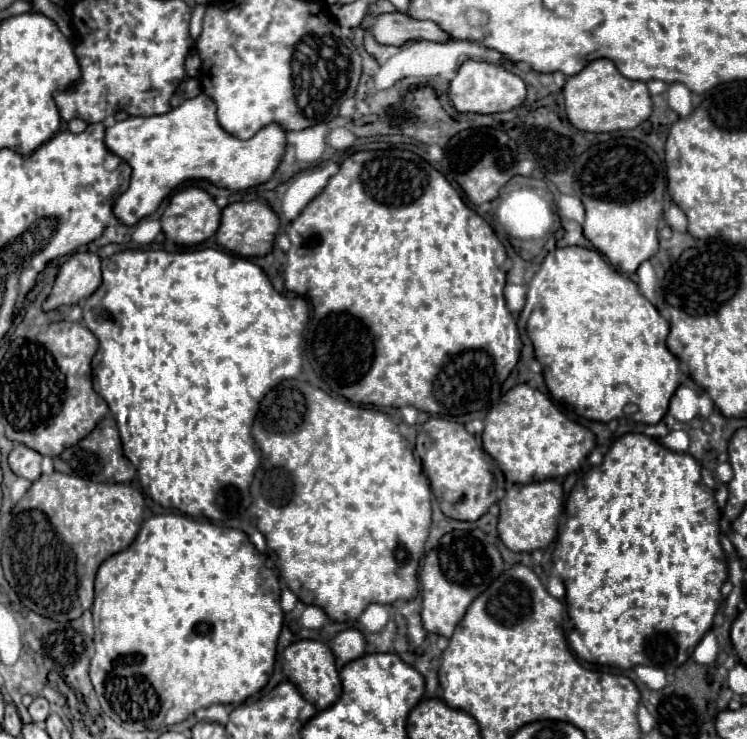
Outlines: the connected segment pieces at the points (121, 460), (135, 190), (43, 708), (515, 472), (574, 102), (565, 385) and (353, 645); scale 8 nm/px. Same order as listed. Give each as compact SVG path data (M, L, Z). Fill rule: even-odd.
M108 415L98 423L98 427L86 439L78 441L74 447L68 447L62 455L56 455L54 469L60 473L68 473L68 475L76 475L76 477L100 481L100 483L130 481L134 477L134 469L132 469L132 463L126 457L122 457L120 451L122 451L122 443L120 443L116 421ZM108 459L110 459L110 463L108 463Z
M206 93L186 99L166 115L128 117L124 121L116 121L106 129L106 133L108 149L132 167L130 187L114 205L114 215L124 225L136 225L142 217L154 213L162 199L188 179L208 181L230 191L266 183L284 155L288 135L288 131L278 123L262 127L250 141L242 141L226 133L216 119L216 103Z
M36 697L32 701L32 705L28 707L28 713L30 713L34 723L44 723L44 719L50 715L50 705L48 705L48 701L44 697Z
M516 385L486 415L482 445L484 445L484 451L502 469L502 473L508 481L512 481L512 483L536 483L536 481L564 477L568 473L578 471L582 465L582 459L594 449L596 443L594 443L592 431L588 431L580 423L570 421L562 409L561 411L557 409L556 404L548 395L540 393L538 389L532 389L528 385Z
M596 59L578 75L568 77L564 85L564 99L568 121L576 129L590 133L634 129L652 113L652 99L646 83L626 79L610 59Z
M562 247L562 249L556 249L556 251L548 253L544 263L540 265L540 271L534 275L532 283L529 283L526 304L520 313L517 326L519 331L527 331L528 337L534 345L534 355L542 365L544 381L546 381L546 387L548 387L550 395L560 403L572 405L576 415L580 415L584 419L590 419L590 421L600 421L600 423L608 423L612 419L622 419L626 415L634 415L634 419L638 423L654 425L654 423L662 421L662 417L668 413L670 397L674 395L676 387L680 385L678 359L666 349L666 337L668 337L668 331L670 331L668 321L656 311L656 307L638 291L638 287L628 277L624 277L622 273L618 273L616 269L612 269L608 265L606 259L598 251L584 249L584 247Z
M344 629L330 641L332 653L338 667L344 667L348 661L354 661L364 655L364 635L358 629Z

